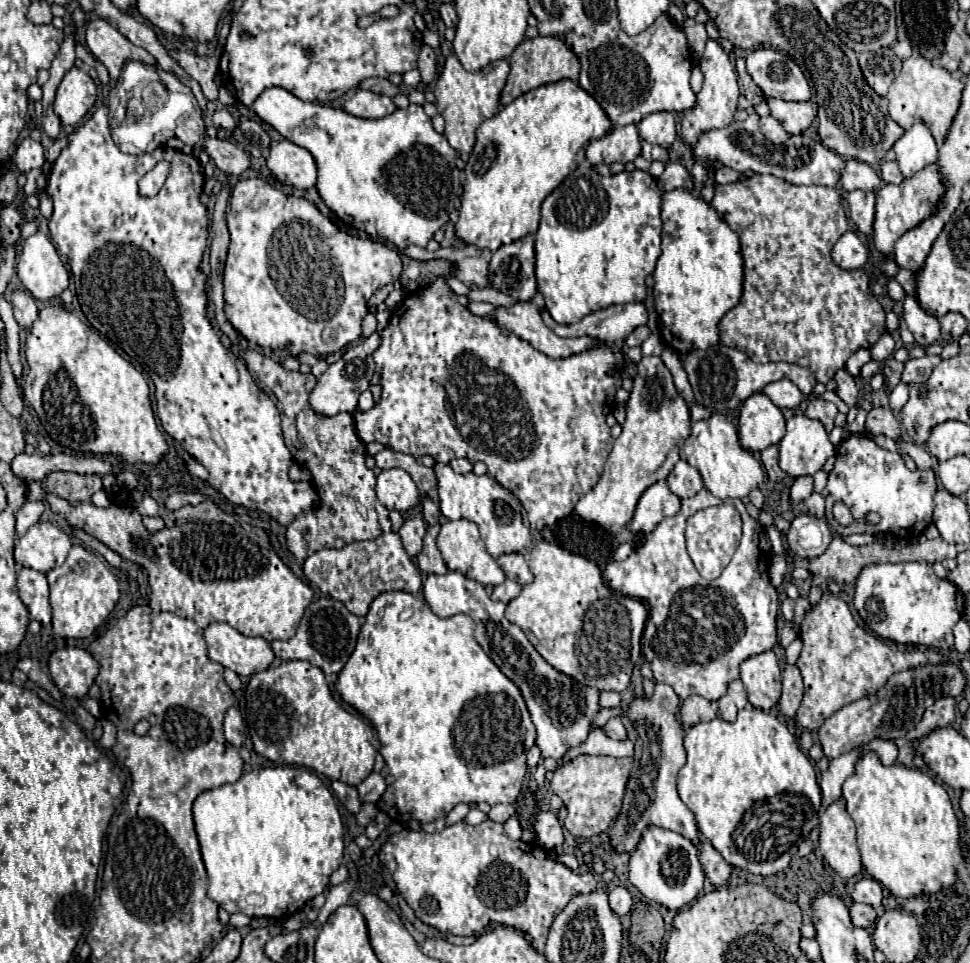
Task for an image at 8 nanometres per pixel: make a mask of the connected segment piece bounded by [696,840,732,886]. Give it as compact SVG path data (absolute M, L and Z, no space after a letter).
M700 840L696 844L698 852L700 852L700 860L706 872L706 878L714 884L714 886L724 886L730 880L730 866L728 862L724 862L724 858L720 858L720 854L714 850L714 846L708 840Z

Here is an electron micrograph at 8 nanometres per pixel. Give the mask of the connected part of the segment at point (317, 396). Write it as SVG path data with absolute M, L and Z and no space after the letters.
M374 332L370 338L362 338L360 344L350 346L338 362L330 364L328 370L318 378L318 384L310 394L312 410L316 410L318 414L324 414L324 416L336 416L340 412L350 412L352 414L358 406L360 392L364 392L370 386L372 374L376 370L372 354L378 346L380 346L380 334Z

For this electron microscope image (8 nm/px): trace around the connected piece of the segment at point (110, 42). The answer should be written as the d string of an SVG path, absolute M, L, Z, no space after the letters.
M94 18L88 24L86 44L92 50L92 54L108 68L112 80L118 80L124 64L130 60L156 66L156 58L152 54L148 54L144 48L128 42L126 36L122 36L114 26L110 26L102 18Z

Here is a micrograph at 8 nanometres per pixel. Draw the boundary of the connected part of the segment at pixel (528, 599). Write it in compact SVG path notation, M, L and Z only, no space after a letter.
M548 542L532 548L528 566L534 582L506 606L506 618L524 630L532 646L556 670L600 690L626 690L632 676L632 618L634 648L638 648L648 618L646 604L612 592L594 562Z

